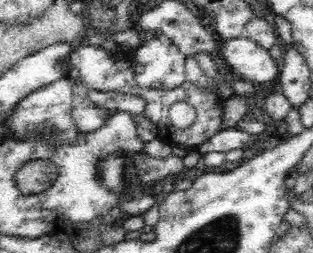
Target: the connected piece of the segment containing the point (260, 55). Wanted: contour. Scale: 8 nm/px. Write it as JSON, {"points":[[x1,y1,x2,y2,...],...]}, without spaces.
{"points":[[231,38,221,43,219,54,227,71,252,83,276,82,279,78,281,60,271,56,269,49,246,38]]}

